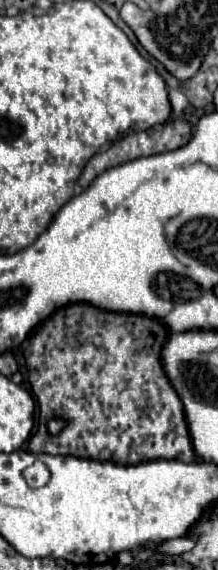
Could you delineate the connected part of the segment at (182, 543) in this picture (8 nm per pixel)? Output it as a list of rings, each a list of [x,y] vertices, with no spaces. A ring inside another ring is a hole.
[[[188,536],[184,538],[174,538],[174,540],[164,540],[160,546],[158,546],[158,552],[162,554],[182,554],[182,552],[188,552],[194,548],[194,540],[190,540]]]

